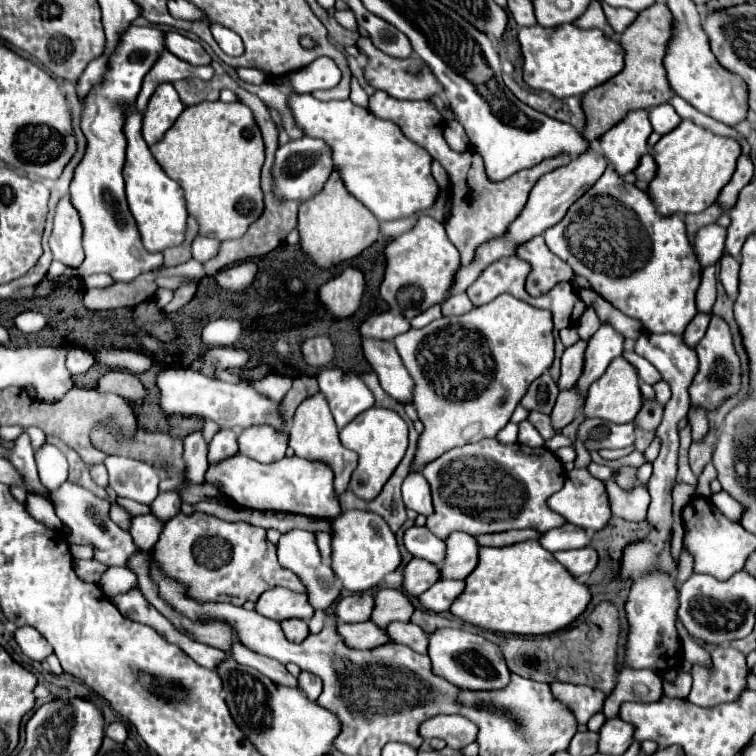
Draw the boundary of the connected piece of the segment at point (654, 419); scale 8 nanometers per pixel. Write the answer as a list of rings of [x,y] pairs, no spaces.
[[[642,398],[642,408],[640,408],[638,416],[634,418],[634,426],[642,428],[646,432],[656,432],[658,424],[662,422],[662,414],[664,414],[664,406],[658,404],[658,400]]]

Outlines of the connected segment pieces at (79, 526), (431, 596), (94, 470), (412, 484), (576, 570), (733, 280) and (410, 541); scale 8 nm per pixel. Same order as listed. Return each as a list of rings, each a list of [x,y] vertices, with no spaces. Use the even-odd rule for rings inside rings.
[[[64,482],[58,490],[52,490],[50,498],[54,500],[56,516],[62,520],[62,524],[66,524],[70,528],[70,534],[68,534],[68,544],[70,546],[90,544],[94,548],[94,556],[96,556],[98,562],[108,564],[108,566],[126,566],[126,568],[128,568],[130,556],[134,556],[134,552],[140,552],[140,548],[134,544],[130,532],[118,528],[108,518],[110,504],[106,500],[94,496],[86,488],[76,486],[72,482]]]
[[[442,578],[436,584],[432,584],[426,592],[422,592],[418,600],[430,612],[446,612],[450,604],[454,602],[454,598],[462,592],[462,588],[464,588],[464,580],[444,580]]]
[[[96,464],[90,468],[90,474],[92,474],[92,480],[100,486],[100,488],[108,488],[108,472],[104,468],[104,464]]]
[[[410,472],[406,476],[406,480],[402,484],[402,500],[404,500],[406,508],[410,508],[426,518],[432,514],[430,486],[420,472]]]
[[[578,548],[578,550],[564,550],[556,552],[554,558],[572,574],[572,576],[582,576],[590,574],[598,562],[598,554],[594,548]]]
[[[724,252],[720,258],[720,280],[732,300],[738,294],[738,270],[740,270],[740,262],[734,260],[728,252]]]
[[[412,526],[404,532],[404,548],[414,556],[414,558],[424,558],[432,564],[440,564],[444,560],[446,544],[444,540],[436,538],[426,526]]]

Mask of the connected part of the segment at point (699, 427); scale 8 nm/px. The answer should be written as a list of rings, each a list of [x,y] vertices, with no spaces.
[[[692,406],[690,412],[688,412],[688,420],[690,420],[690,424],[692,424],[692,440],[700,440],[702,436],[706,436],[706,432],[708,432],[706,410]]]

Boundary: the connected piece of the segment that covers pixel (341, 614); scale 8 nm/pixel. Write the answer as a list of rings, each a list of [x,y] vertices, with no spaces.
[[[370,594],[344,596],[336,604],[336,618],[338,618],[338,622],[346,622],[346,624],[366,622],[370,618],[372,604],[374,604],[374,596],[370,596]]]

